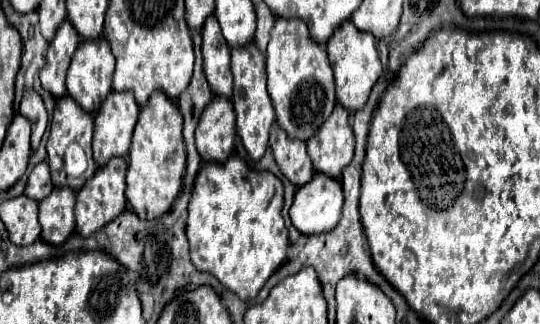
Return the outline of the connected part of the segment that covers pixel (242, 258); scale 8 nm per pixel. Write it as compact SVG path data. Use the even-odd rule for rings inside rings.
M228 158L222 164L218 162L204 164L196 176L196 184L188 206L186 234L190 242L192 264L200 272L210 272L212 276L216 276L228 290L238 294L238 298L242 300L256 298L256 294L272 276L272 272L278 270L286 260L290 242L282 218L282 206L284 206L282 182L272 172L254 172L240 158Z

